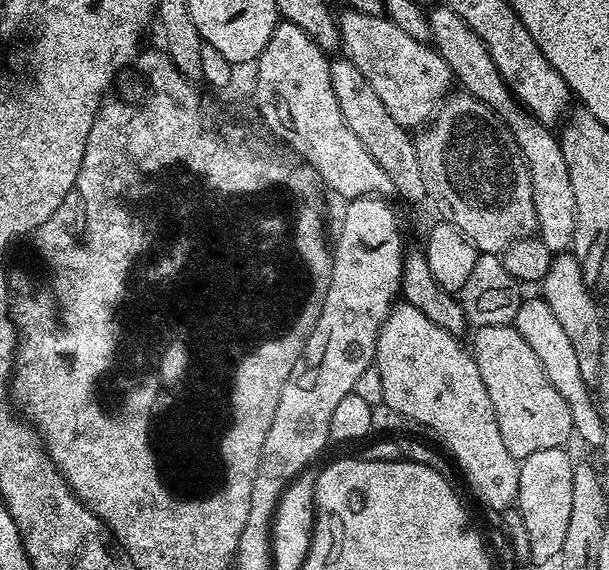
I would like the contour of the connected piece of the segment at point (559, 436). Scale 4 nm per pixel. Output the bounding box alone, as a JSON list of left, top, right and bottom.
[470,325,574,461]

